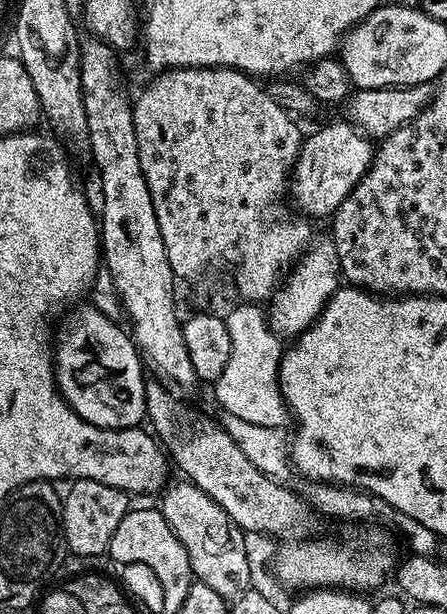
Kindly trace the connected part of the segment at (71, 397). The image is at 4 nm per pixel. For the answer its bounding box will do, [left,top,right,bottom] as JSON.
[55,307,147,429]

